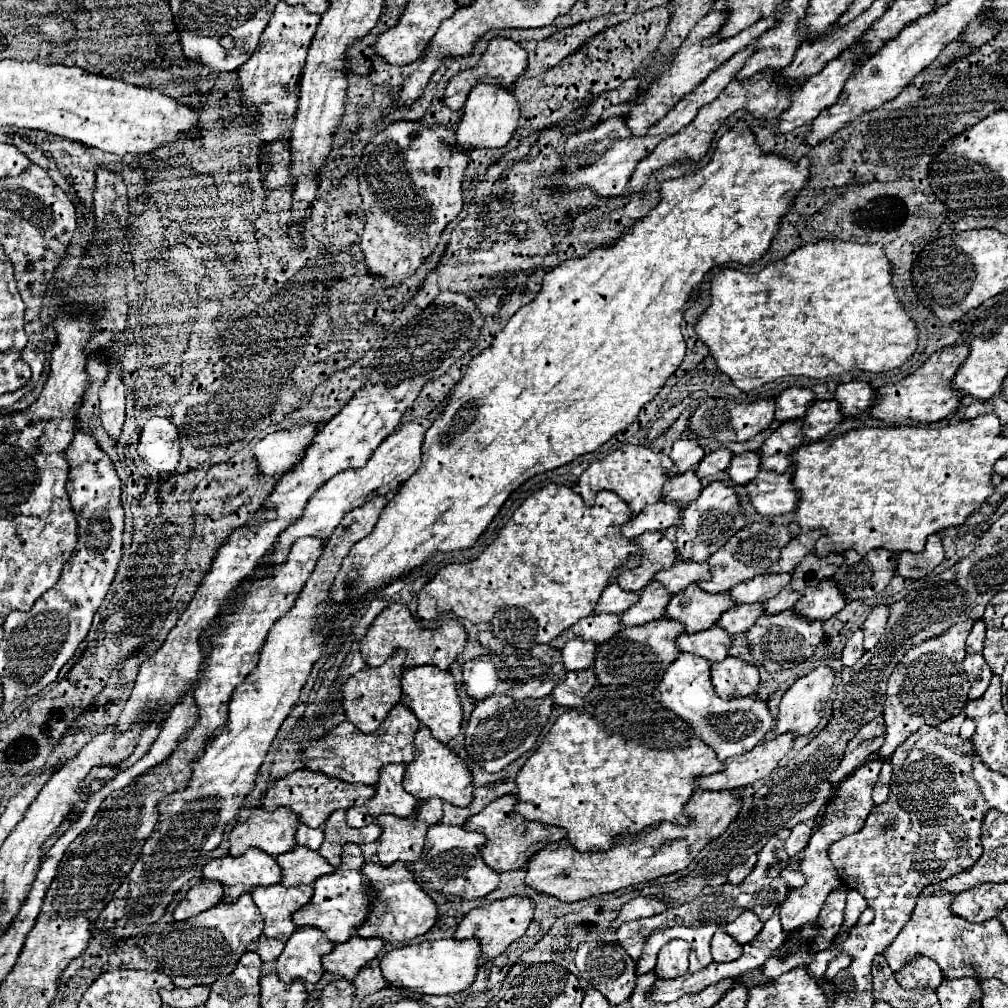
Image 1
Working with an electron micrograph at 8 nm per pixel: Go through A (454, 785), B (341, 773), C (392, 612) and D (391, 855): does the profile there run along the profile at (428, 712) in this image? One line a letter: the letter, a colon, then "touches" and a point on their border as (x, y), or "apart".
A: touches (432, 735)
B: touches (411, 711)
C: touches (428, 664)
D: apart

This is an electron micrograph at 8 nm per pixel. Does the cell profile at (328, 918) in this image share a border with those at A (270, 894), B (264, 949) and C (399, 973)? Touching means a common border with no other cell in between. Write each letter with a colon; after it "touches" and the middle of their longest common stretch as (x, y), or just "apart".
A: touches (301, 907)
B: apart
C: apart

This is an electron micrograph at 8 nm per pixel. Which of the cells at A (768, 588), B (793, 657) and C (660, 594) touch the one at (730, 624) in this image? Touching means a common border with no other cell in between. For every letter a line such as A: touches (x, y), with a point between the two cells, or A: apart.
A: touches (750, 602)
B: touches (754, 623)
C: apart

